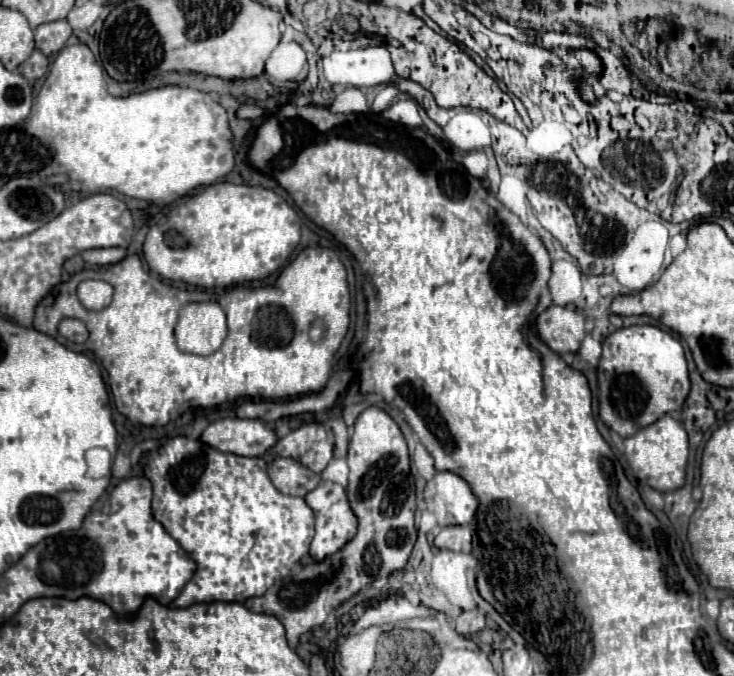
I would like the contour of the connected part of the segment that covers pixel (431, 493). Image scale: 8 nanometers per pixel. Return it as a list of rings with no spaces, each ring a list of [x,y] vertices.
[[[440,471],[426,483],[424,501],[440,527],[468,525],[480,507],[472,487],[452,471]]]

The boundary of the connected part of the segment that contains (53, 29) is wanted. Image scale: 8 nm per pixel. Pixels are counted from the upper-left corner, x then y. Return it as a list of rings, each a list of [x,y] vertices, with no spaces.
[[[54,21],[54,23],[42,23],[40,27],[34,29],[34,39],[36,39],[36,47],[44,53],[44,55],[54,55],[58,53],[66,41],[72,35],[72,27],[68,25],[68,21]]]

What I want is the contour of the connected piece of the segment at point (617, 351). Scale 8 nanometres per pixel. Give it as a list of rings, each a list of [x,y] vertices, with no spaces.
[[[654,325],[622,327],[602,343],[598,383],[600,417],[612,431],[626,439],[634,435],[636,429],[658,421],[658,417],[682,409],[690,393],[684,347],[668,331]]]

